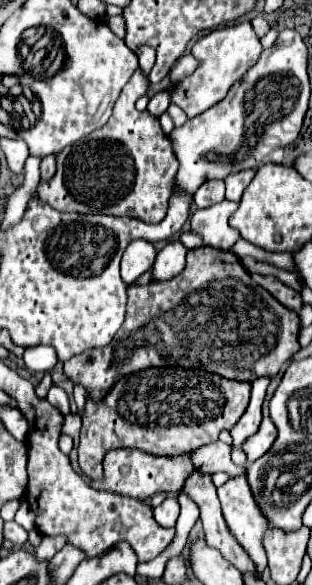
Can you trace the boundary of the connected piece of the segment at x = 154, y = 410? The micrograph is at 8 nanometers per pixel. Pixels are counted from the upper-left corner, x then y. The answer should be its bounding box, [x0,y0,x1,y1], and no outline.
[78,368,250,480]

